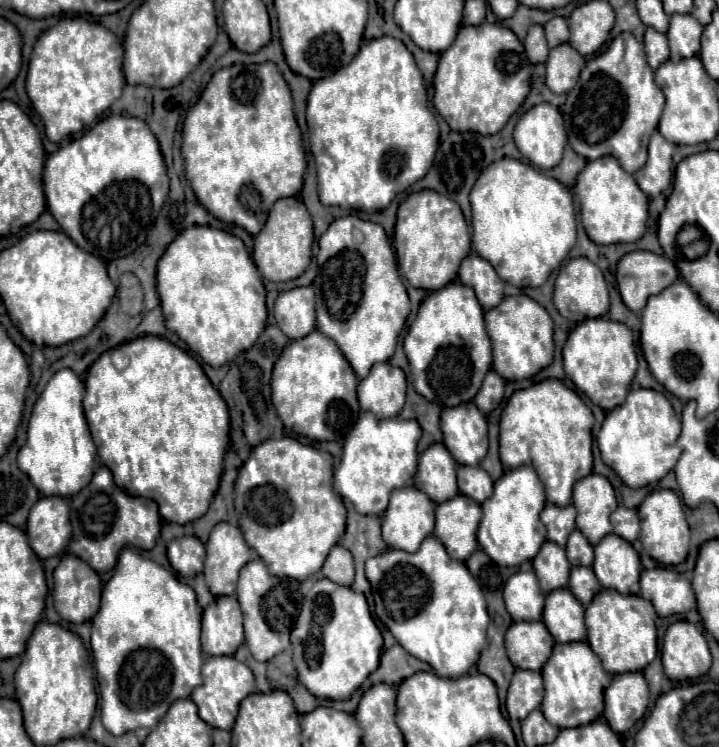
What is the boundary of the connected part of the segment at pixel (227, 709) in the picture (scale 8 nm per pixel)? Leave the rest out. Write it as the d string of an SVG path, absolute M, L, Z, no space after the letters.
M208 657L202 665L202 677L204 683L200 687L196 687L192 691L192 701L198 705L198 715L202 721L206 721L210 727L218 727L218 729L226 729L230 731L236 715L238 715L238 705L240 701L254 693L254 675L252 671L236 661L234 657Z

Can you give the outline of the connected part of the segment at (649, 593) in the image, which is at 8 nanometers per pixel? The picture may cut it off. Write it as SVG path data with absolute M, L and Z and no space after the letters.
M644 569L640 575L640 597L650 601L660 617L686 613L696 607L690 581L672 569Z

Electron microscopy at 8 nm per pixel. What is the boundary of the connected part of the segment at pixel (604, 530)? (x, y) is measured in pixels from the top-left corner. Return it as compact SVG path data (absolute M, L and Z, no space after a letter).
M590 473L574 485L572 505L576 507L576 527L596 545L604 535L612 533L610 513L618 507L614 489L604 475Z

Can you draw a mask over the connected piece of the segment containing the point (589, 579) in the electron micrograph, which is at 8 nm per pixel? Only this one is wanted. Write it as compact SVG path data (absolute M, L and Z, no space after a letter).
M578 565L578 567L572 567L568 589L578 597L580 603L588 605L602 587L600 587L600 583L596 581L596 575L592 573L590 567Z

